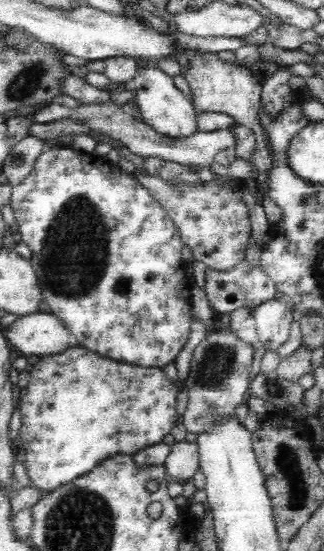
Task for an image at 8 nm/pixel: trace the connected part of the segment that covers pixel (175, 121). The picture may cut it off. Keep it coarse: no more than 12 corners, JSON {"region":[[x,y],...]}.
{"region":[[157,64],[130,86],[142,121],[182,137],[198,129],[194,102]]}

